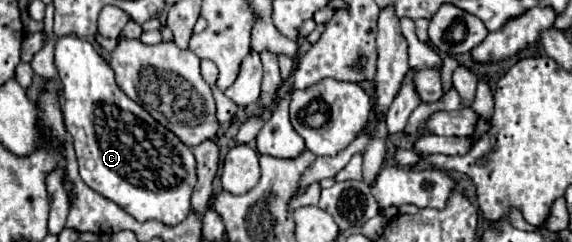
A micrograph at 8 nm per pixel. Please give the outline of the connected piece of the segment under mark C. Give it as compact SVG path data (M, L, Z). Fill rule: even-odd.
M73 34L55 42L55 66L63 84L63 116L65 128L73 136L73 146L79 162L79 174L83 182L113 200L137 222L159 220L167 226L175 226L191 212L191 192L197 182L195 156L171 130L161 126L143 106L133 102L115 82L111 66L97 54L93 44Z

